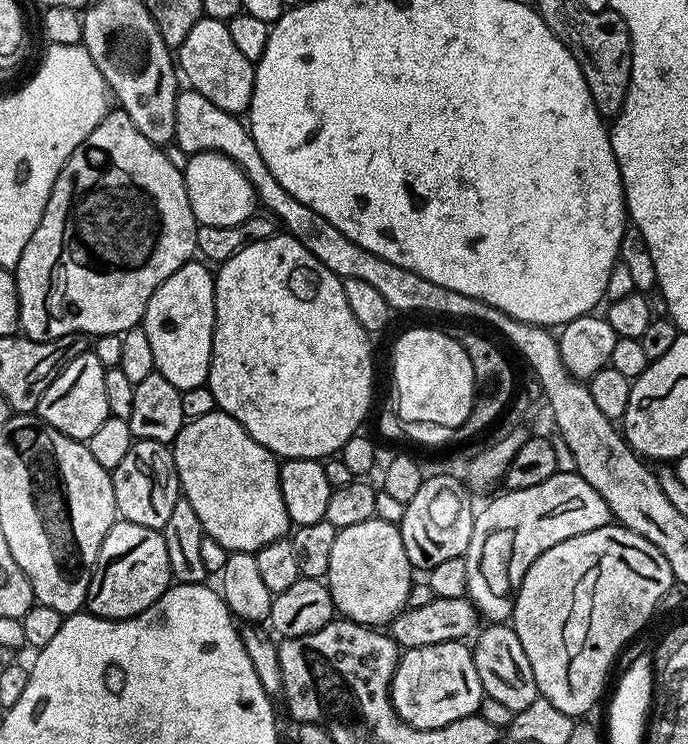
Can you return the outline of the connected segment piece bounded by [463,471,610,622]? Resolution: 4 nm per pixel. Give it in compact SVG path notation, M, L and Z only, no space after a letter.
M555 472L550 478L546 478L546 482L542 482L538 486L526 486L526 490L514 490L509 492L507 490L501 491L501 496L496 496L484 509L475 513L476 521L474 522L474 530L470 534L470 546L464 551L463 557L466 562L466 586L468 587L467 597L471 600L477 613L481 617L485 616L485 621L488 622L504 622L512 615L512 607L516 601L516 590L519 588L522 578L526 574L526 570L530 570L530 566L535 562L539 556L546 550L550 550L550 546L558 546L558 542L566 542L566 538L574 538L578 534L590 534L590 530L598 530L602 526L610 523L610 513L606 502L602 498L602 494L598 494L598 490L594 490L594 486L590 486L590 482L586 482L575 472L562 473Z

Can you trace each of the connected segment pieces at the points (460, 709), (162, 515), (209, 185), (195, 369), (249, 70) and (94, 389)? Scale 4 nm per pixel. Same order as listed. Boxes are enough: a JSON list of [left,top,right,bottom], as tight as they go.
[[392,640,484,728],[111,439,182,529],[182,152,257,226],[142,258,216,392],[174,15,256,114],[36,351,108,442]]

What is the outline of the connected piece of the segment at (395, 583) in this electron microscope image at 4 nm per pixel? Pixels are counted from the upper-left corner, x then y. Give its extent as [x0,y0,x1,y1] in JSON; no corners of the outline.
[326,518,414,629]

